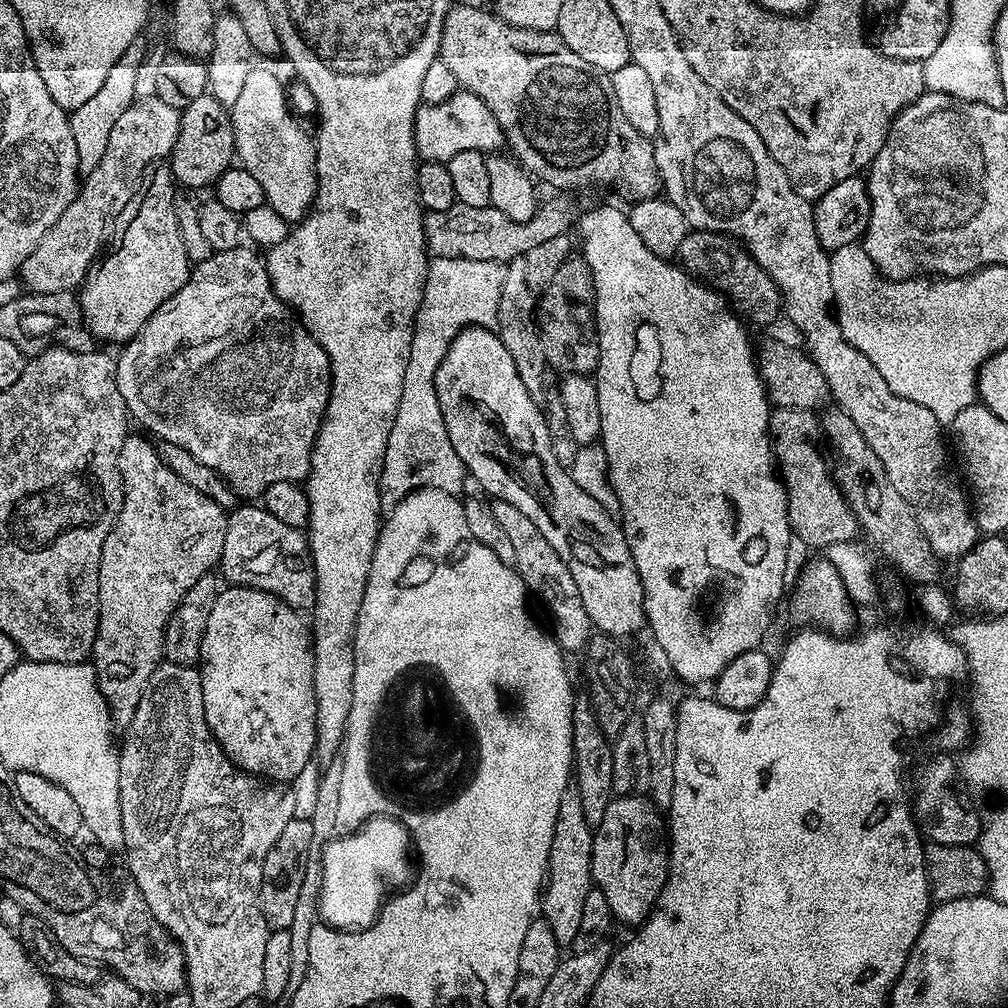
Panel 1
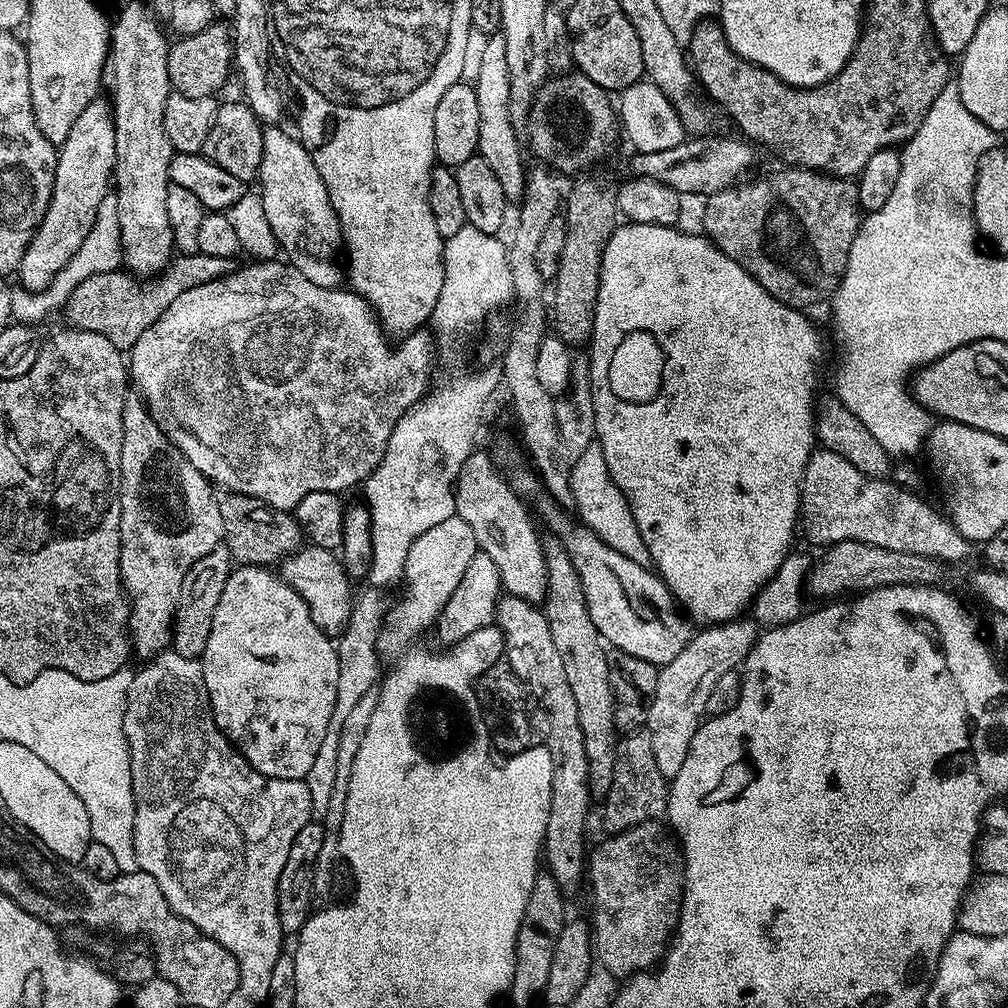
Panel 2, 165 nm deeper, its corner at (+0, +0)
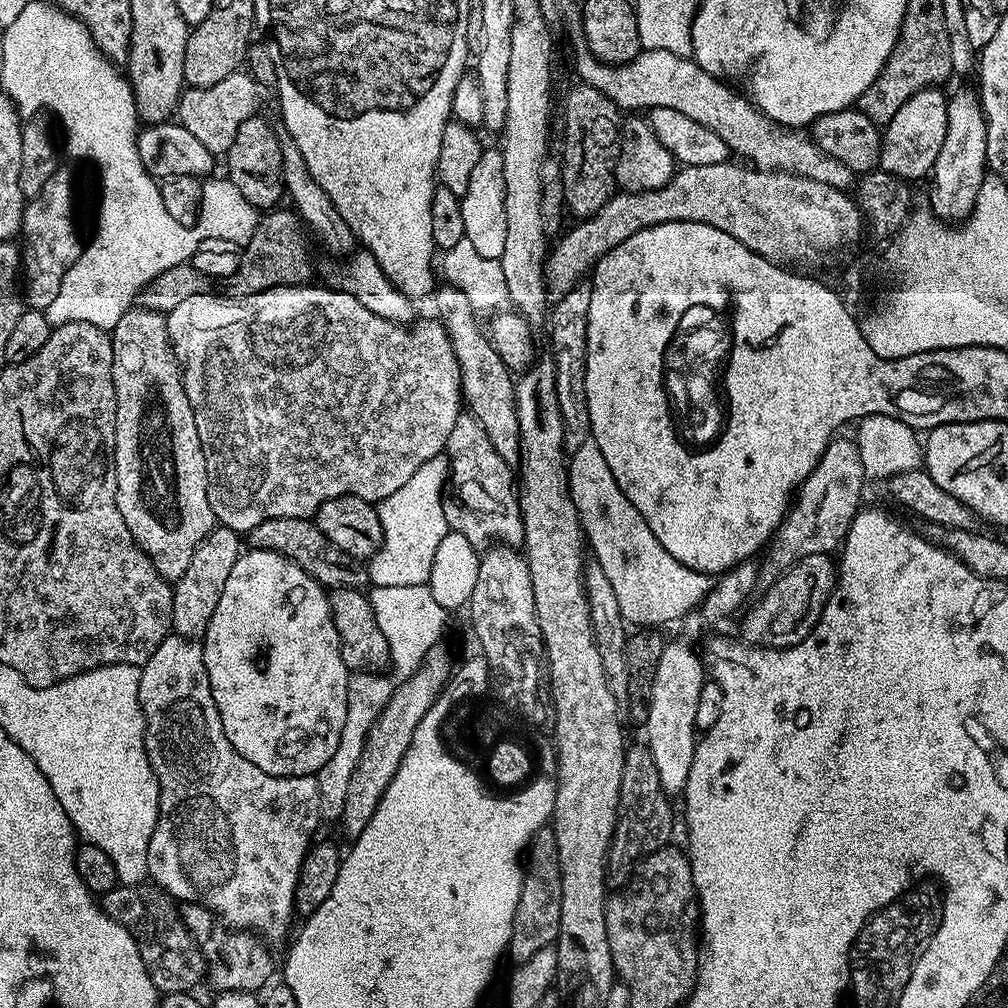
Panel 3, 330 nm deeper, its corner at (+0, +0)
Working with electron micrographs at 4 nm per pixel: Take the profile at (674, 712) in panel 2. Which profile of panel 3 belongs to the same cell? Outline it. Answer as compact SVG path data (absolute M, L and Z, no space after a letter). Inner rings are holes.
M840 439L828 441L822 458L795 493L794 503L787 509L784 520L771 539L772 550L764 565L759 565L758 580L761 585L774 583L785 570L810 554L832 554L843 545L852 520L862 507L860 495L864 492L866 477L860 447L855 439Z

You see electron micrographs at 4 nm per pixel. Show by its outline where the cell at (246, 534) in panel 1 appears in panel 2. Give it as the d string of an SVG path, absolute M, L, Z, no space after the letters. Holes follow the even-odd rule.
M311 542L305 543L298 551L285 557L279 565L278 575L300 595L302 602L306 602L310 618L314 618L314 626L333 638L339 637L347 628L348 621L352 619L354 591L352 592L348 569L333 549Z

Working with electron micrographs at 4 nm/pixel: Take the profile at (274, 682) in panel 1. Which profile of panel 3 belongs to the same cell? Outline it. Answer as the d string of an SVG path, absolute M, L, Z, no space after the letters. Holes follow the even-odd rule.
M248 548L241 551L240 557L230 569L230 578L226 578L226 586L222 586L222 598L218 598L218 607L214 610L214 618L210 618L210 626L202 637L204 646L204 665L210 678L210 690L214 698L214 706L218 706L218 714L222 718L222 730L226 738L230 738L230 746L246 758L246 762L254 762L258 770L275 776L311 776L322 770L334 750L338 750L338 738L342 738L342 726L346 726L346 710L348 709L348 678L350 669L342 662L340 653L340 635L334 626L332 617L332 601L323 584L310 578L302 566L293 560L287 560L282 554L270 550Z

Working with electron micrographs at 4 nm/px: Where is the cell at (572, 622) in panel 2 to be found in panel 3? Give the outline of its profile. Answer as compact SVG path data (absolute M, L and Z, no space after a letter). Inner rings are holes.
M445 283L443 287L437 287L431 293L430 300L436 303L435 315L443 324L452 343L454 354L458 358L463 403L471 416L482 425L482 430L486 430L486 435L493 443L494 450L498 450L498 455L510 466L519 465L520 427L516 409L514 374L494 350L485 329L484 332L480 329L480 324L476 321L478 312L472 307L470 298L466 298L466 294L462 294L450 283Z

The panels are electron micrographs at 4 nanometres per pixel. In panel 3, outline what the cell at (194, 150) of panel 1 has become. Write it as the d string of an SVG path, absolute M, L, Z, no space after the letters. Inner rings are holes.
M257 114L246 118L238 132L234 134L234 142L226 153L228 160L227 179L242 190L246 202L250 202L257 210L272 210L285 195L284 179L282 178L282 150L280 149L280 136Z

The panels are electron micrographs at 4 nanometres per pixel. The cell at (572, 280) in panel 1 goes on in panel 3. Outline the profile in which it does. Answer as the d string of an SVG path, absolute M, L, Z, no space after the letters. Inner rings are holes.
M583 82L568 92L564 102L564 156L560 160L560 177L564 183L564 202L576 218L594 215L617 191L616 159L620 156L622 112L602 90Z

